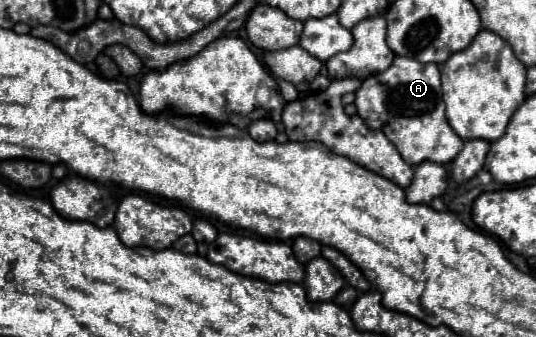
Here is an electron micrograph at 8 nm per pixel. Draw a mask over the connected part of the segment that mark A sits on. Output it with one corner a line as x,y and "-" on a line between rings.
396,57
386,71
364,79
354,95
358,115
366,119
370,109
378,111
380,119
368,125
382,131
396,145
402,159
412,167
420,165
422,161
448,163
464,147
464,141
456,137
444,113
446,105
442,99
440,71
436,63
420,63
412,61
410,57

